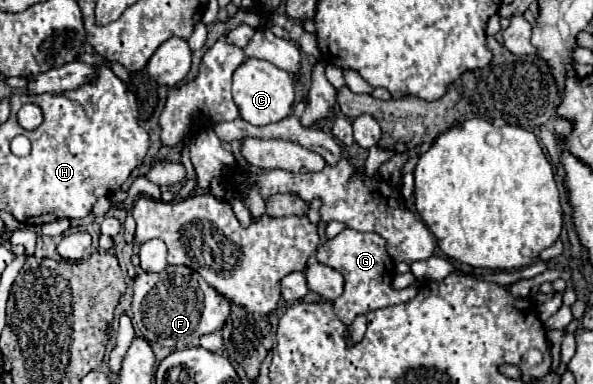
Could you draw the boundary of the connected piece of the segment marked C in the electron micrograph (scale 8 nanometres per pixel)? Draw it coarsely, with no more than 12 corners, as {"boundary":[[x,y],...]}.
{"boundary":[[251,58],[233,74],[233,100],[251,124],[293,114],[289,72]]}

